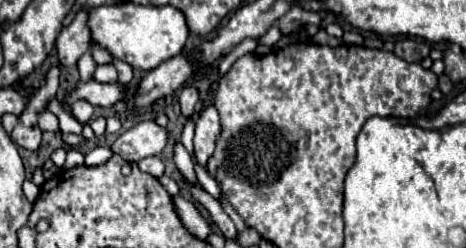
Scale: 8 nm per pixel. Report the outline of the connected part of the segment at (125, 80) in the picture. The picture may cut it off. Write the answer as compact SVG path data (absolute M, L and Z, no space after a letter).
M115 60L115 68L119 72L119 82L121 84L129 84L133 80L133 68L129 68L129 64L125 64L123 60Z

